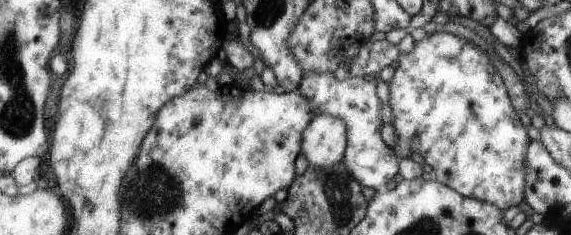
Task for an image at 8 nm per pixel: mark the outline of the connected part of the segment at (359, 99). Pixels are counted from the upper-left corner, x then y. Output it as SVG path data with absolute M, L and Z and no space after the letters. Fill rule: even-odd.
M309 71L303 73L298 89L307 99L314 116L327 113L345 121L346 151L343 162L353 178L361 186L369 186L375 190L384 189L389 180L393 180L400 171L400 160L394 150L381 137L381 100L377 97L377 80L372 76L346 78L340 81L333 73Z

